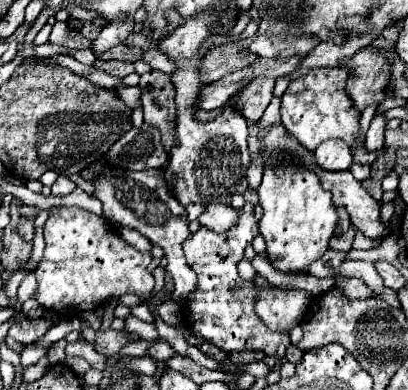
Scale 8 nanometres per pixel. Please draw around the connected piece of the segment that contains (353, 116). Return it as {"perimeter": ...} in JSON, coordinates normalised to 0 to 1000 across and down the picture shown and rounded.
{"perimeter":[[[789,172],[789,182],[755,182],[755,192],[745,192],[740,203],[711,208],[701,238],[691,244],[691,279],[686,279],[691,315],[706,331],[706,341],[721,346],[760,387],[770,387],[799,356],[843,356],[868,387],[868,408],[877,408],[887,423],[907,423],[926,397],[936,397],[936,387],[902,392],[887,372],[882,377],[868,372],[868,346],[877,341],[882,295],[863,279],[863,259],[843,228],[848,203],[853,187],[843,177]]]}

